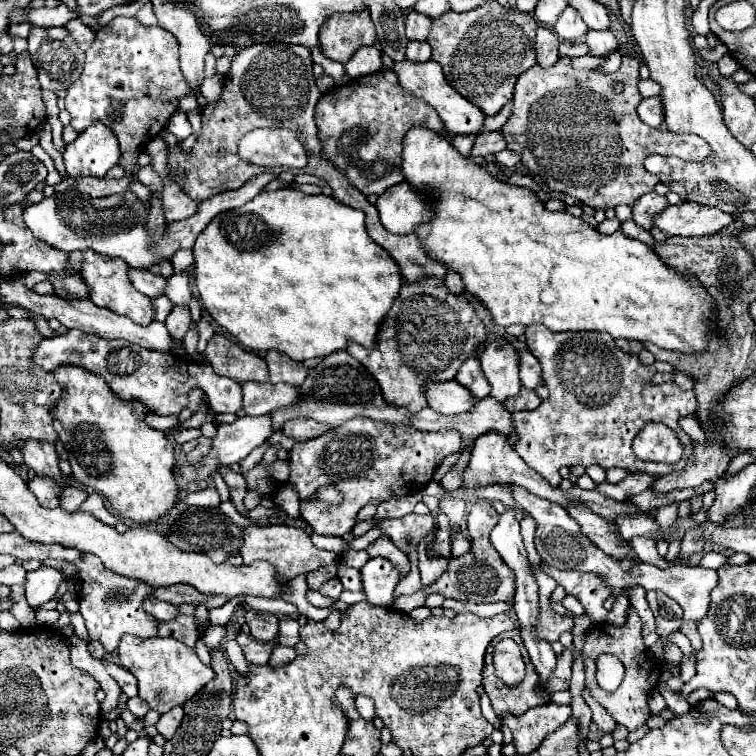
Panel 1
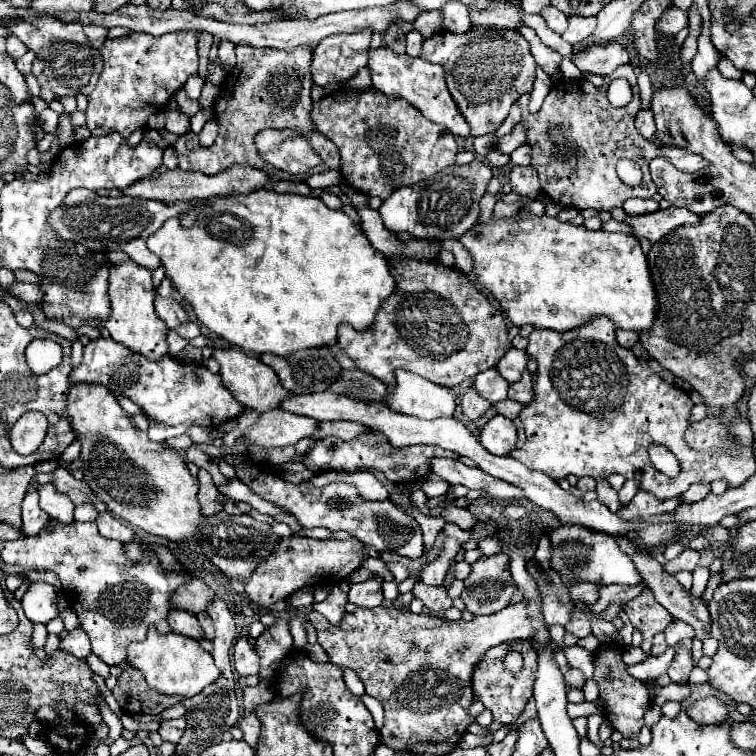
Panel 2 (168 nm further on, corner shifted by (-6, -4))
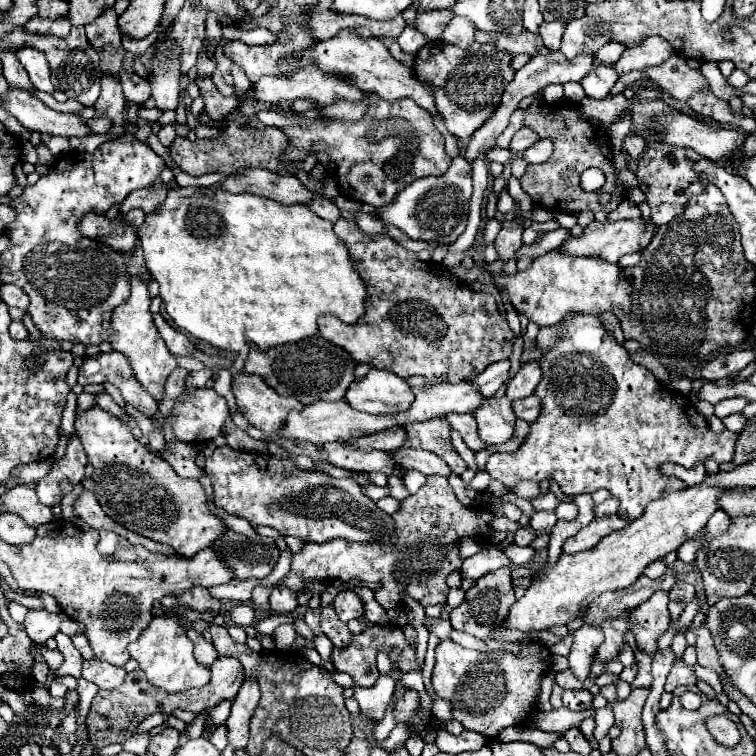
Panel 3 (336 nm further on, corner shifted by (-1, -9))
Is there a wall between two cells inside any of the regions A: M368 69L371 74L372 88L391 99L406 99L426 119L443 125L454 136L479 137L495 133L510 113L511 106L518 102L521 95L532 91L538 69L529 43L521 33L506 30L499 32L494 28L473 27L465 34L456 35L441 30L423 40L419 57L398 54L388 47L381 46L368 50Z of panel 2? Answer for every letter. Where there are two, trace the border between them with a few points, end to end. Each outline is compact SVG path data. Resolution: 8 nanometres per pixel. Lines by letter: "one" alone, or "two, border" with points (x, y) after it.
A: two, border (419, 58), (437, 63), (443, 69), (446, 89), (468, 125), (470, 134)

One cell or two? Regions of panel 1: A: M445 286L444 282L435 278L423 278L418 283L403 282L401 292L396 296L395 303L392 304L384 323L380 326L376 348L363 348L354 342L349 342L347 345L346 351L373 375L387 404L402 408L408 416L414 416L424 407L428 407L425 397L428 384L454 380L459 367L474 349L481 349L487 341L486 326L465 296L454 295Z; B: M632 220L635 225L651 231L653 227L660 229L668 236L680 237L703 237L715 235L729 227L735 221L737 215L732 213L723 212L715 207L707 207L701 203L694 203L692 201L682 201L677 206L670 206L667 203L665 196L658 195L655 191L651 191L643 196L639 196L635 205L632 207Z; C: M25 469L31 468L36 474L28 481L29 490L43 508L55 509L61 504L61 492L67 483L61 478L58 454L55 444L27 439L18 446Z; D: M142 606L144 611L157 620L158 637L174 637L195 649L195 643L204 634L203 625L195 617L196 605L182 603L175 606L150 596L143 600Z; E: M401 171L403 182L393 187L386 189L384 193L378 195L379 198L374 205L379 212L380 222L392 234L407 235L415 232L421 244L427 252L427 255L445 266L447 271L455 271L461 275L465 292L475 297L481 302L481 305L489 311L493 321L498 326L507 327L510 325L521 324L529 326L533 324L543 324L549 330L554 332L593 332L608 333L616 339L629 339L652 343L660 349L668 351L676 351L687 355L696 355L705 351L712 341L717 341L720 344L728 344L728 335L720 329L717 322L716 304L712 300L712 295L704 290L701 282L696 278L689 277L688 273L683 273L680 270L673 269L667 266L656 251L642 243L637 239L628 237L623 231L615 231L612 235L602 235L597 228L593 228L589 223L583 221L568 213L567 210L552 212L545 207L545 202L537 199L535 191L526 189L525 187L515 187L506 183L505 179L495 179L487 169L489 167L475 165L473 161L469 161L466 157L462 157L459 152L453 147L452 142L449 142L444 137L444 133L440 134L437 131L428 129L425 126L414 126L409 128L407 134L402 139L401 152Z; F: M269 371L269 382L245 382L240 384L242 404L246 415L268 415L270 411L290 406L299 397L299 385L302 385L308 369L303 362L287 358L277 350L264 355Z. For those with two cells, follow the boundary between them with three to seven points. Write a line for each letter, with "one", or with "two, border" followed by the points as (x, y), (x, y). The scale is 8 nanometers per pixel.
A: one
B: two, border (670, 206), (660, 211), (654, 217), (651, 221), (653, 226)
C: two, border (37, 476), (50, 477), (63, 488)
D: two, border (177, 606), (175, 616), (169, 620), (157, 622)
E: two, border (403, 180), (416, 192), (423, 193), (431, 202), (430, 217), (421, 222), (414, 231)
F: two, border (269, 382), (286, 382), (297, 387)

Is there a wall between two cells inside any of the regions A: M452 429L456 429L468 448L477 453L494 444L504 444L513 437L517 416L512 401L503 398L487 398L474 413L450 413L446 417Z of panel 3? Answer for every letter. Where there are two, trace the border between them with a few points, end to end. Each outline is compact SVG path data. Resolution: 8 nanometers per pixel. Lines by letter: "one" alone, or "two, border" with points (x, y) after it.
A: two, border (473, 413), (477, 434), (487, 445)

